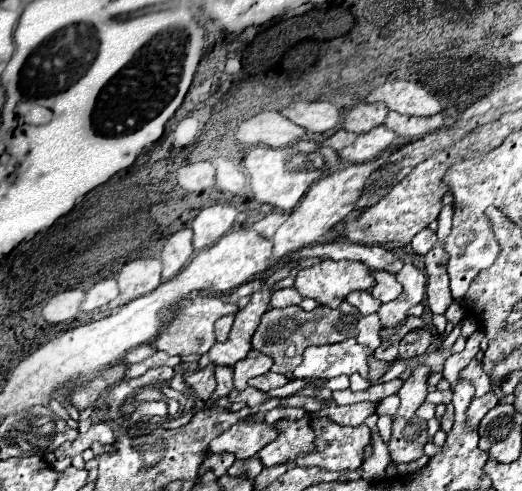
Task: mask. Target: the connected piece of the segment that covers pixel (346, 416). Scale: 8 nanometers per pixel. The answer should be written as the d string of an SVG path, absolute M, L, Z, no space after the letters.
M327 400L325 408L315 412L313 418L325 416L341 426L357 426L357 424L363 424L363 420L367 416L375 414L375 408L377 408L375 402L357 402L357 404L349 404L349 406L339 406L335 400Z

